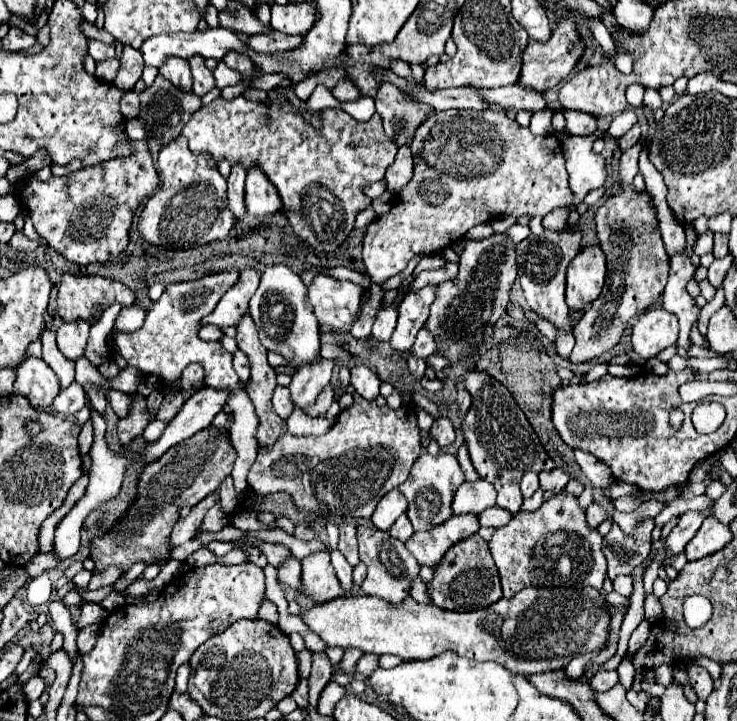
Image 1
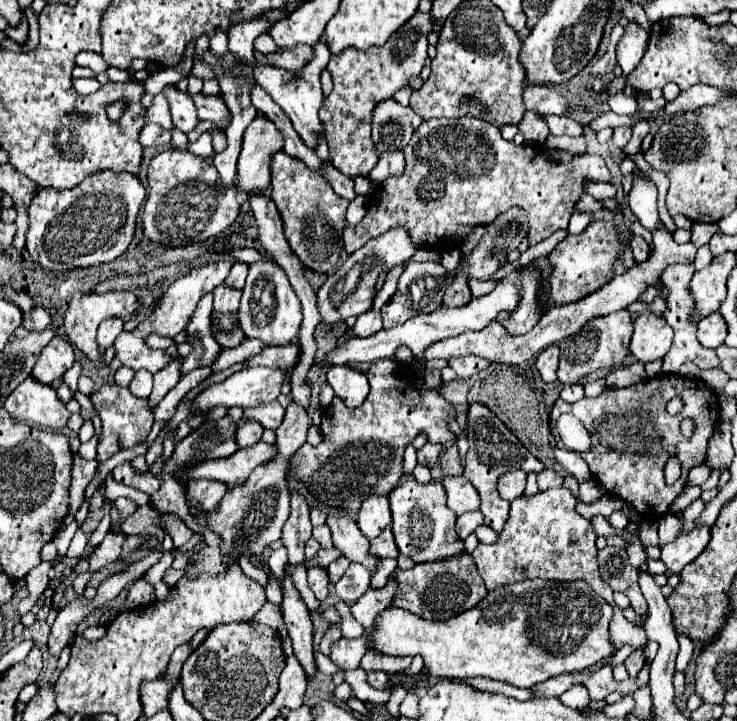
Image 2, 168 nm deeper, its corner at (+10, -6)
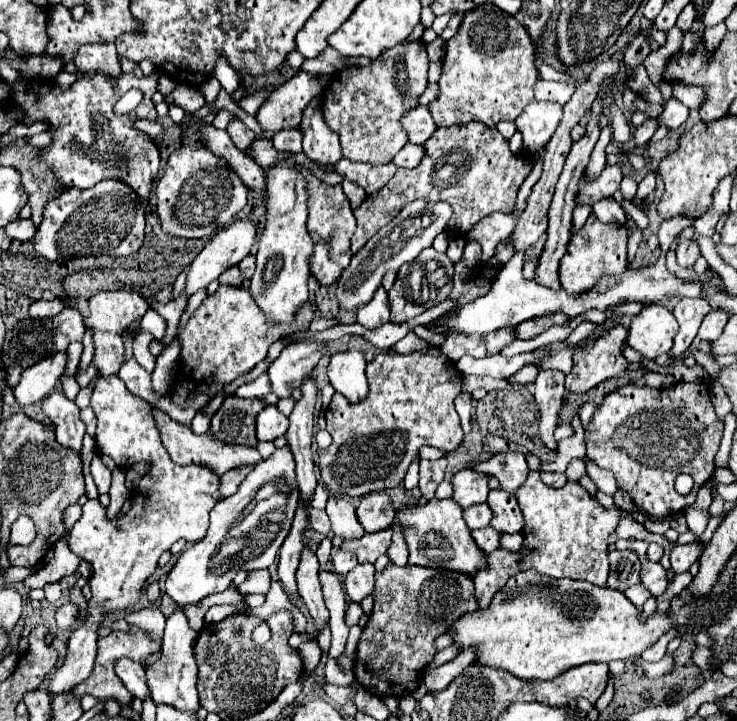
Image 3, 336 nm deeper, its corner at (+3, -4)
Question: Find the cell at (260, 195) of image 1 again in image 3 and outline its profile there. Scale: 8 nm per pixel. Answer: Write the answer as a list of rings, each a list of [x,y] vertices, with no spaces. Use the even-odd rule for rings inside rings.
[[[303,71],[279,85],[255,115],[263,131],[261,139],[273,139],[273,135],[283,129],[297,129],[303,107],[321,91],[319,77]]]

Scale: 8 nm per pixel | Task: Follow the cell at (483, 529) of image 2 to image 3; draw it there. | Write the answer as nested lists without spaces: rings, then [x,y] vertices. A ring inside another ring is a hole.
[[[503,533],[501,539],[499,539],[501,547],[507,549],[507,551],[519,551],[521,549],[521,543],[523,543],[523,535],[521,533]]]

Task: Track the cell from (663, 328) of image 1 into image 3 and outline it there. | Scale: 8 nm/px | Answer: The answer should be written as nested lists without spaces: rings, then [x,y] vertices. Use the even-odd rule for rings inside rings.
[[[645,305],[629,325],[627,345],[649,359],[655,359],[671,349],[675,329],[679,329],[679,325],[667,307]]]

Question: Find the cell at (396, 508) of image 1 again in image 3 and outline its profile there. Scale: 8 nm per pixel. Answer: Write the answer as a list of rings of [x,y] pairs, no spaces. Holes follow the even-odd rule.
[[[385,491],[365,495],[357,507],[357,517],[367,533],[375,533],[391,527],[395,519],[391,497]]]

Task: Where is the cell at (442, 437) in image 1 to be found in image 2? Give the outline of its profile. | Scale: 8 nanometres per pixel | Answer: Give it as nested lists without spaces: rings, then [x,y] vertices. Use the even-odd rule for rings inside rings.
[[[426,443],[420,451],[418,451],[418,463],[424,465],[424,467],[434,467],[438,457],[440,457],[440,451],[442,451],[442,445],[438,443]]]

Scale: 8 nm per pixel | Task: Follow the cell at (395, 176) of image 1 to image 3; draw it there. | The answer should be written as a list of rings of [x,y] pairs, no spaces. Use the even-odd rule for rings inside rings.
[[[407,143],[407,145],[395,155],[393,163],[395,163],[397,167],[407,167],[407,169],[411,169],[411,167],[417,167],[417,165],[421,163],[423,155],[425,155],[423,145],[411,145],[411,143]]]

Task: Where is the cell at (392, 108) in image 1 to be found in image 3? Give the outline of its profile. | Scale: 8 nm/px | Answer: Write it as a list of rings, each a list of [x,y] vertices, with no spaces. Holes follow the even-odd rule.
[[[417,105],[403,115],[403,129],[407,131],[409,143],[425,143],[437,125],[433,123],[429,109],[425,105]]]

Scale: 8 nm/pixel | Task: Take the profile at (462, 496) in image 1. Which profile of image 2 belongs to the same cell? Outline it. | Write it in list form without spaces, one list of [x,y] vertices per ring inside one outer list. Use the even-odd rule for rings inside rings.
[[[464,475],[444,477],[442,479],[442,485],[446,489],[448,507],[456,515],[462,515],[466,511],[476,511],[478,509],[478,505],[480,505],[478,491],[472,487],[472,483],[468,483],[468,479]]]

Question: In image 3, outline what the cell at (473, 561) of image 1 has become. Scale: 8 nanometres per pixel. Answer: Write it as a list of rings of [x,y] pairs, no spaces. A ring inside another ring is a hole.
[[[393,565],[375,575],[375,605],[359,639],[355,661],[357,681],[375,695],[409,695],[425,663],[433,659],[433,641],[461,615],[475,611],[473,579],[449,569]]]

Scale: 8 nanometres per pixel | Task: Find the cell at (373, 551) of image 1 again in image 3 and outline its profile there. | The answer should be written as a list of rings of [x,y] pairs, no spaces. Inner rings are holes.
[[[329,497],[327,515],[331,519],[331,529],[335,535],[339,535],[343,539],[359,539],[365,535],[365,529],[361,527],[351,501],[339,499],[339,497]]]

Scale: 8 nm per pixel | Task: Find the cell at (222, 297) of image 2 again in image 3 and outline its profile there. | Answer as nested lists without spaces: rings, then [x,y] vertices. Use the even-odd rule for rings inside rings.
[[[231,267],[227,269],[227,273],[223,273],[219,277],[219,283],[221,285],[231,285],[231,287],[241,287],[241,289],[247,289],[249,287],[249,279],[245,279],[237,267]]]

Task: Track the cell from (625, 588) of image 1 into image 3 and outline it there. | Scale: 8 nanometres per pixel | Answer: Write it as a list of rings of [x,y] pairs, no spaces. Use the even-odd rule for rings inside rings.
[[[633,585],[633,587],[629,587],[629,589],[625,591],[625,597],[627,597],[631,603],[635,603],[637,607],[643,607],[643,603],[645,603],[651,595],[649,595],[649,591],[647,591],[643,585]]]

